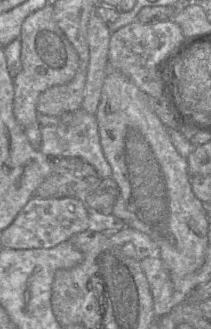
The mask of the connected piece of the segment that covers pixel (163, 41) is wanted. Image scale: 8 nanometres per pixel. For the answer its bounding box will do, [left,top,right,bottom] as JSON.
[110,19,183,98]

